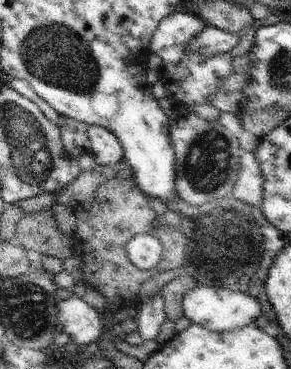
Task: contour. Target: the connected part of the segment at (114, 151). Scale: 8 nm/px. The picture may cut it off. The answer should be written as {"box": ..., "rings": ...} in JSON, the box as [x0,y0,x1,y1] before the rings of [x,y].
{"box":[87,125,124,166],"rings":[[[89,125],[87,132],[92,154],[97,165],[114,166],[124,158],[120,141],[109,130],[98,125]]]}

